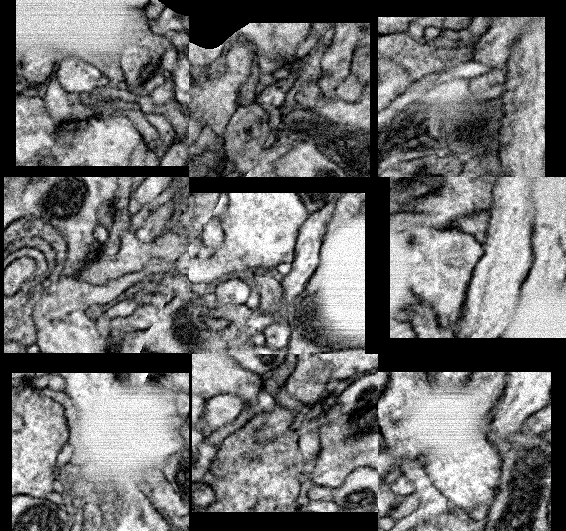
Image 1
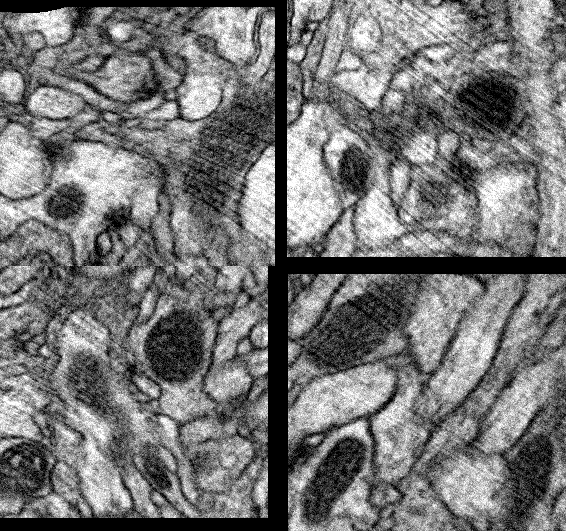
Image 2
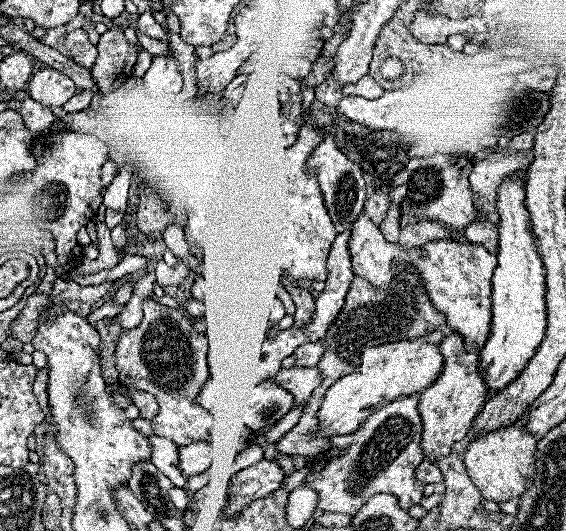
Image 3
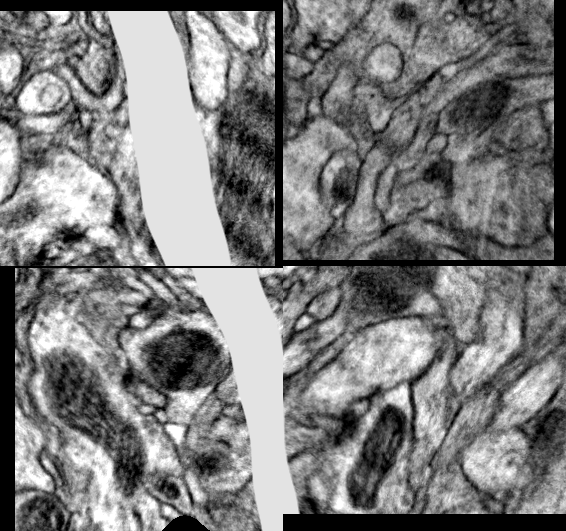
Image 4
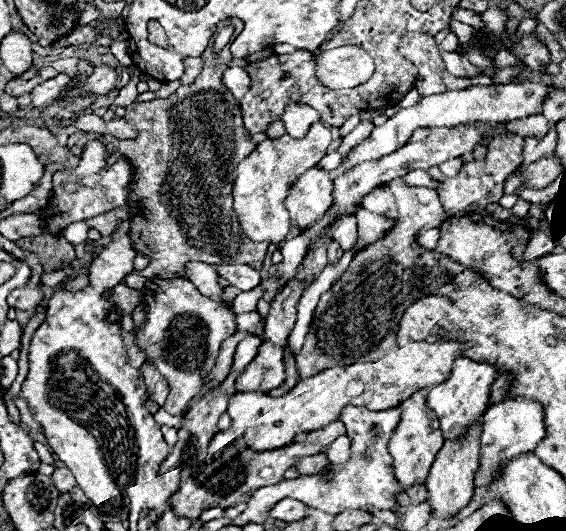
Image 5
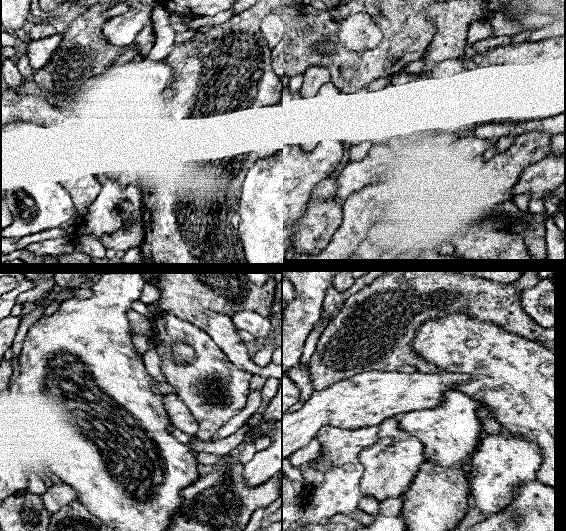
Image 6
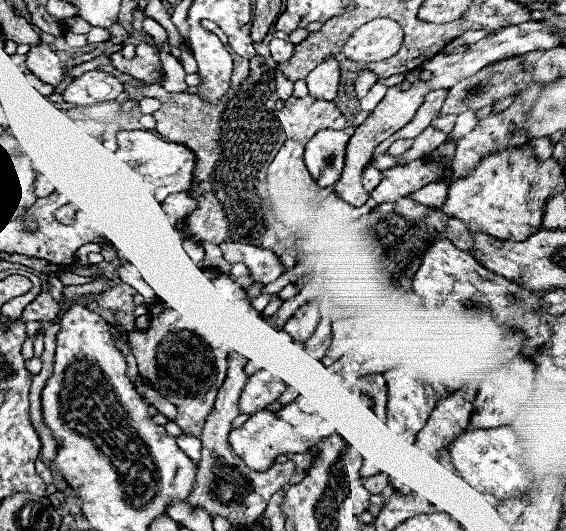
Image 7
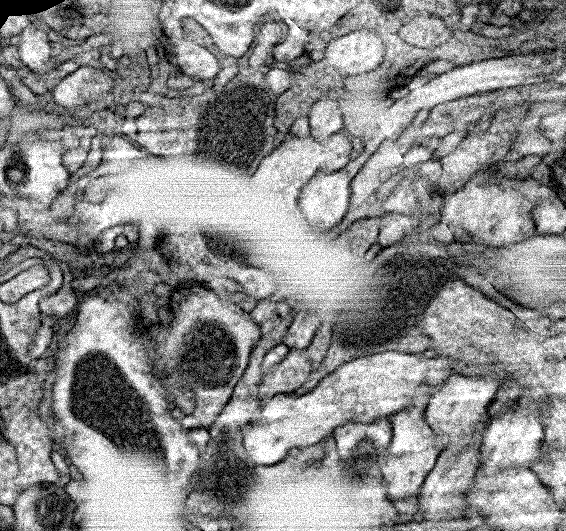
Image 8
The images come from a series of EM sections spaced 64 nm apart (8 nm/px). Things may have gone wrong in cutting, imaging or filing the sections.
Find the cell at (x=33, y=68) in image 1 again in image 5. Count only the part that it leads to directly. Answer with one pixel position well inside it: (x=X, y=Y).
(x=15, y=50)

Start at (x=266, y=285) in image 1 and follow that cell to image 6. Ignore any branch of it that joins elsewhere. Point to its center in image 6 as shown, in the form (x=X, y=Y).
(x=189, y=194)

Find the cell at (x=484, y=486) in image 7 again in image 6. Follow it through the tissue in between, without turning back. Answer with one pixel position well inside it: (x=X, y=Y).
(x=549, y=518)

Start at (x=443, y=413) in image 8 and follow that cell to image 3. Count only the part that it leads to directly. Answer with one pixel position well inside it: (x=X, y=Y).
(x=520, y=308)

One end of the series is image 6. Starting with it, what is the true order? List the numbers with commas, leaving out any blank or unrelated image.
6, 5, 8, 7, 4, 2, 3, 1

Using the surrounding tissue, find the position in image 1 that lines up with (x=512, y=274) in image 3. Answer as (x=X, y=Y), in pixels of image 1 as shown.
(x=496, y=263)

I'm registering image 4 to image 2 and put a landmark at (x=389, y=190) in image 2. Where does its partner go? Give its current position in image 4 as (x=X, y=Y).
(x=373, y=195)

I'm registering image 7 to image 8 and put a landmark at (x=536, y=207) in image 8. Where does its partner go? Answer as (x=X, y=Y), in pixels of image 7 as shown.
(x=543, y=198)

